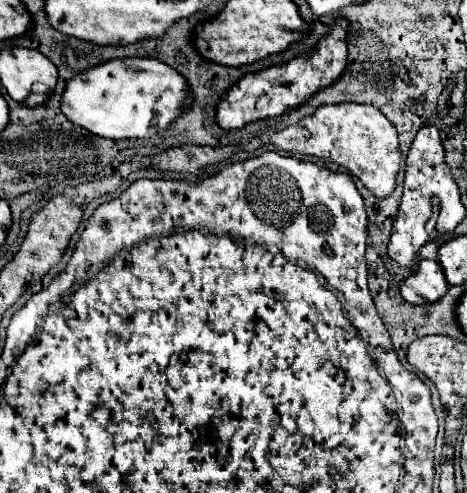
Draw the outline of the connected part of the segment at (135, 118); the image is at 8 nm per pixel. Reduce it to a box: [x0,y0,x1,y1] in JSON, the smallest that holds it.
[60,57,192,139]

